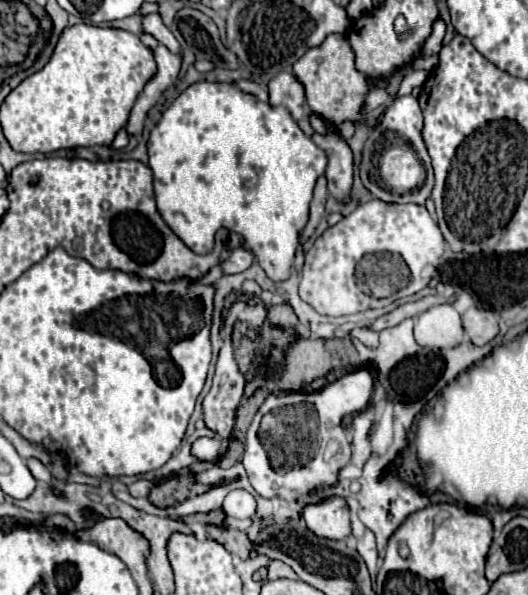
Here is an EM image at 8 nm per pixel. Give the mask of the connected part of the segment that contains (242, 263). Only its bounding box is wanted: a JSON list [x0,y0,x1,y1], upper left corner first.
[222,248,254,274]

